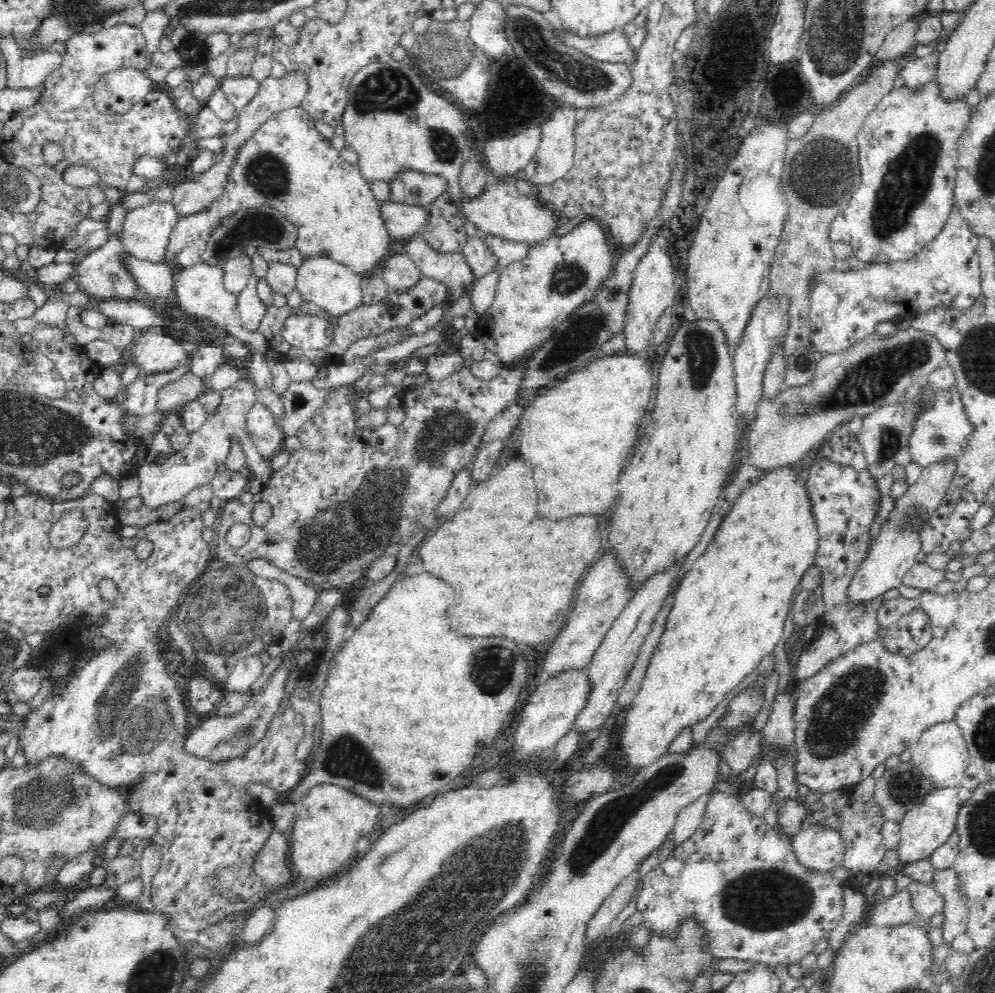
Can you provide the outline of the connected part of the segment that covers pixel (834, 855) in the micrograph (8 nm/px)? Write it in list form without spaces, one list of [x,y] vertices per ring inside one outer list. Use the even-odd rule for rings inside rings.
[[[824,825],[806,826],[791,839],[801,865],[817,871],[831,871],[843,864],[845,853],[840,833]]]

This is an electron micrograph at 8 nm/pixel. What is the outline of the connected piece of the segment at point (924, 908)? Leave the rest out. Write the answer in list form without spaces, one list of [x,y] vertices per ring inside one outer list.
[[[912,881],[906,889],[917,918],[930,919],[942,912],[943,898],[936,892],[933,883]]]

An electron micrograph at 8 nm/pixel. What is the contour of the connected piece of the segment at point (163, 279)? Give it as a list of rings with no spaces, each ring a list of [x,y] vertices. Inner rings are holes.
[[[129,254],[124,259],[142,289],[142,297],[166,306],[168,300],[174,297],[173,269],[168,266],[168,262],[154,264]]]

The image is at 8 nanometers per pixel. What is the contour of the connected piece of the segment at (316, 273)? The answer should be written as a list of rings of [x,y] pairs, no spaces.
[[[312,255],[301,260],[297,266],[295,286],[302,298],[310,301],[331,316],[341,317],[354,307],[363,304],[361,296],[361,275],[345,264],[336,262],[326,255]]]

